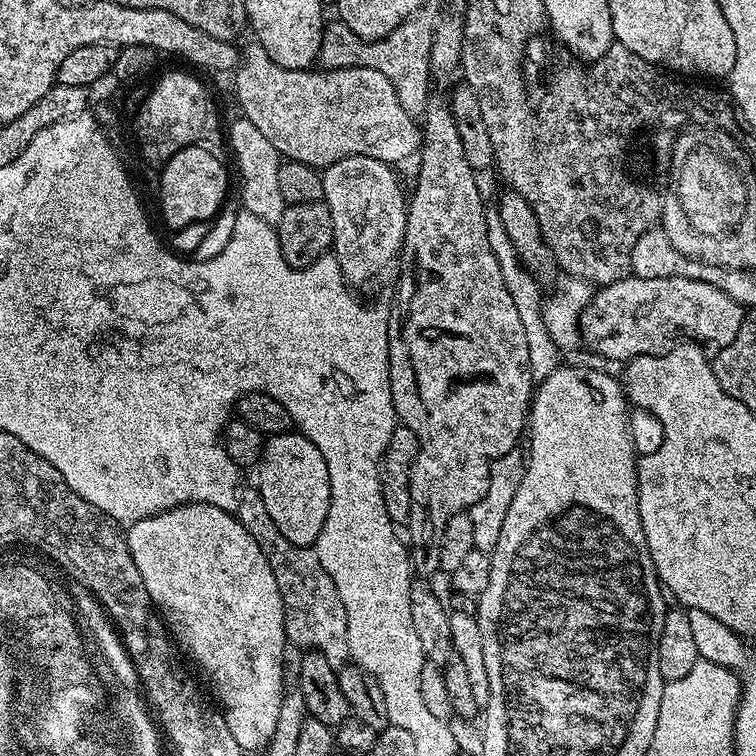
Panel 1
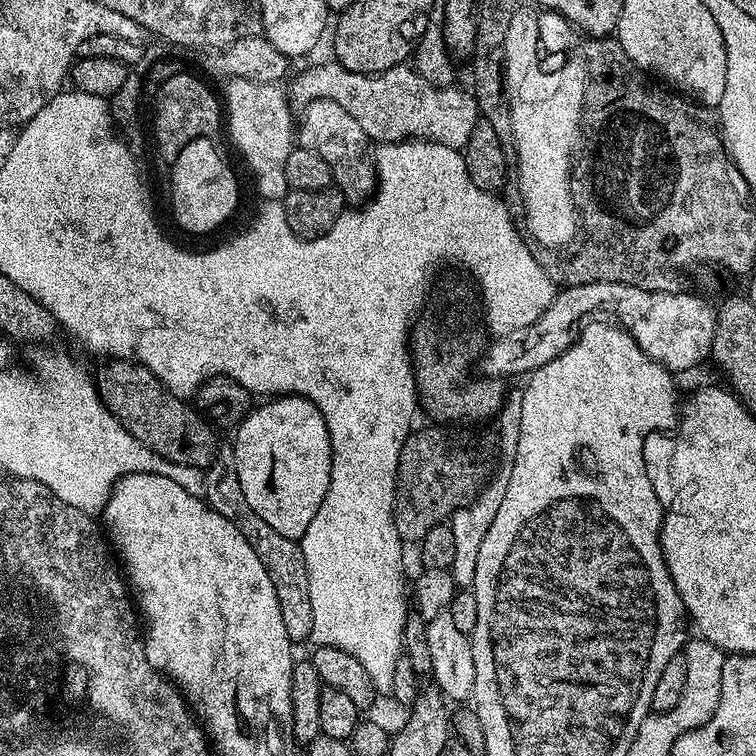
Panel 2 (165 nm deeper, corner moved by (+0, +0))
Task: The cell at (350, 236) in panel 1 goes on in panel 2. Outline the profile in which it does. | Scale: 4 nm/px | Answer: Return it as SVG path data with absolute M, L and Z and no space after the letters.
M310 100L303 108L304 113L299 114L294 132L299 147L314 150L314 154L319 154L326 166L330 166L333 185L339 188L345 201L367 201L376 190L376 165L370 148L368 152L370 141L366 130L362 130L362 126L358 126L358 122L354 122L354 118L336 102Z

